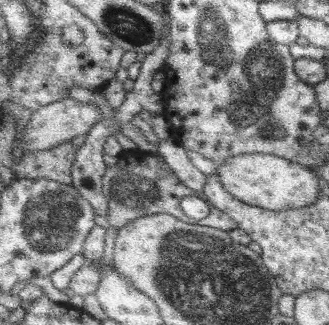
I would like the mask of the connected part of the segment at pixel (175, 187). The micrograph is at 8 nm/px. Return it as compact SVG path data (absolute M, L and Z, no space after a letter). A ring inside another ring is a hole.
M138 149L123 151L115 166L106 166L102 179L102 193L108 200L108 222L116 229L125 226L129 221L153 214L170 214L186 223L197 222L199 225L218 228L227 231L238 228L236 222L224 212L208 203L210 213L201 220L194 220L185 215L179 202L185 196L197 195L189 187L183 185L169 170L163 170L161 164L154 161L149 153Z

